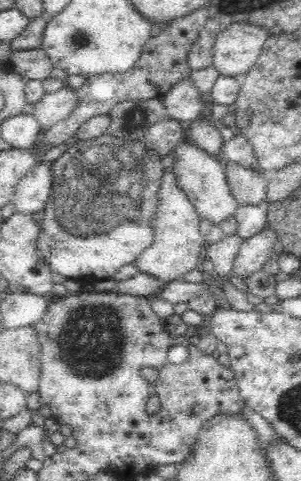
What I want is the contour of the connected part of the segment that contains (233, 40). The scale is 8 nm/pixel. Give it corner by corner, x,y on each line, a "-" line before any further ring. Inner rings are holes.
234,22
217,33
212,65
223,76
241,78
258,61
268,37
264,28
248,22

